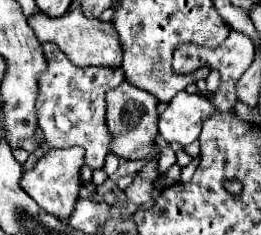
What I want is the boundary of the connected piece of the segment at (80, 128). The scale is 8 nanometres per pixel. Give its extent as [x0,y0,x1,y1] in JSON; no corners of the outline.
[37,42,125,170]

